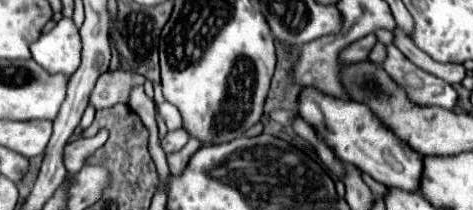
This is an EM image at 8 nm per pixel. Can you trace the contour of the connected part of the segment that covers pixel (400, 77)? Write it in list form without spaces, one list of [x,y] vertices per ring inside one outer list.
[[[387,44],[387,58],[383,68],[389,76],[405,90],[409,100],[417,106],[439,106],[445,110],[455,110],[457,92],[445,80],[417,68],[399,48]]]

